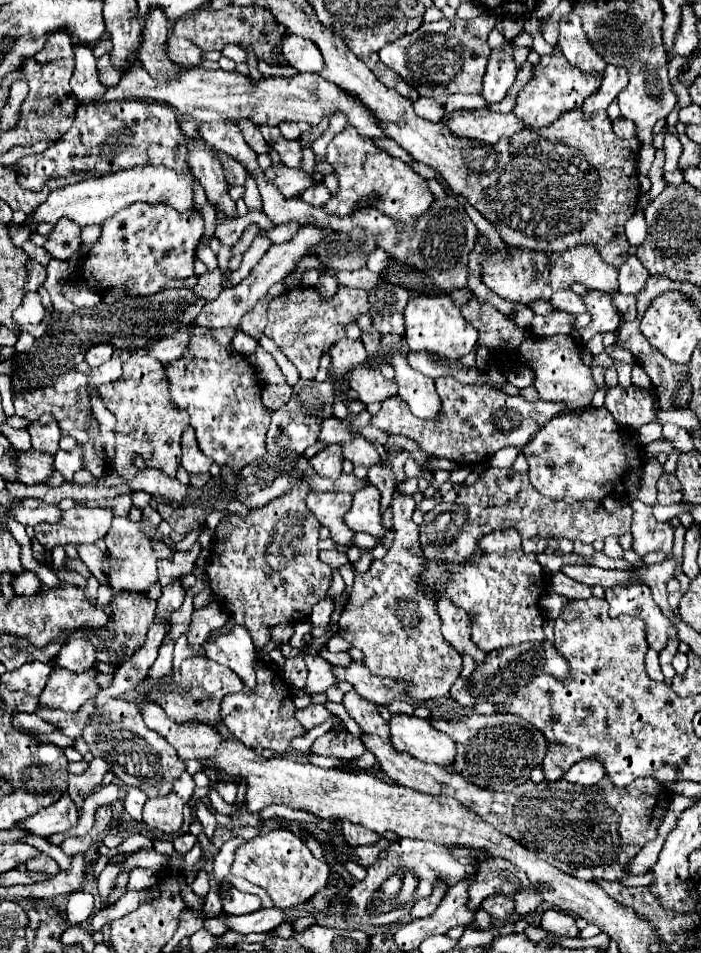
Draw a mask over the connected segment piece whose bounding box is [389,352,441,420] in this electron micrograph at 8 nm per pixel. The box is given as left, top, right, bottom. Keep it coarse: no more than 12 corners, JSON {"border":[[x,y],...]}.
{"border":[[395,352],[399,396],[417,418],[439,420],[435,380],[413,370]]}

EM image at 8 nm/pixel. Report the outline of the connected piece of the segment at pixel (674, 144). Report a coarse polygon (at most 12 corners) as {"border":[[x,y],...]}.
{"border":[[665,134],[665,172],[677,168],[681,142],[675,134]]}

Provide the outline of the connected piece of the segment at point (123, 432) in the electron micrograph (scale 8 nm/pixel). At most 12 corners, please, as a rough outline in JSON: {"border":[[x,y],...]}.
{"border":[[133,354],[97,388],[117,418],[109,472],[141,454],[175,476],[189,414],[173,404],[165,362]]}

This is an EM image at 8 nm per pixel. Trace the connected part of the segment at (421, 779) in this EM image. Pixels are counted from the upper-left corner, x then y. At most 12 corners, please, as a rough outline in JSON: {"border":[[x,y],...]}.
{"border":[[377,704],[343,706],[389,778],[453,796],[577,878],[621,880],[669,790],[527,780],[511,792],[395,750]]}

